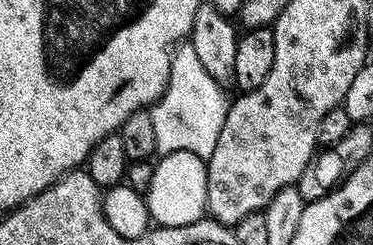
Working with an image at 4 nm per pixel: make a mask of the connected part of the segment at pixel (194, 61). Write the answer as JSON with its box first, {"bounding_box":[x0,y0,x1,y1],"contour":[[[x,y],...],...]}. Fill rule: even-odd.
{"bounding_box":[151,44,230,160],"contour":[[[180,44],[172,54],[168,87],[162,97],[151,107],[154,120],[154,140],[161,155],[174,152],[190,152],[207,160],[218,144],[218,132],[228,115],[230,98],[227,98],[225,87],[202,68],[198,52],[191,44]]]}

